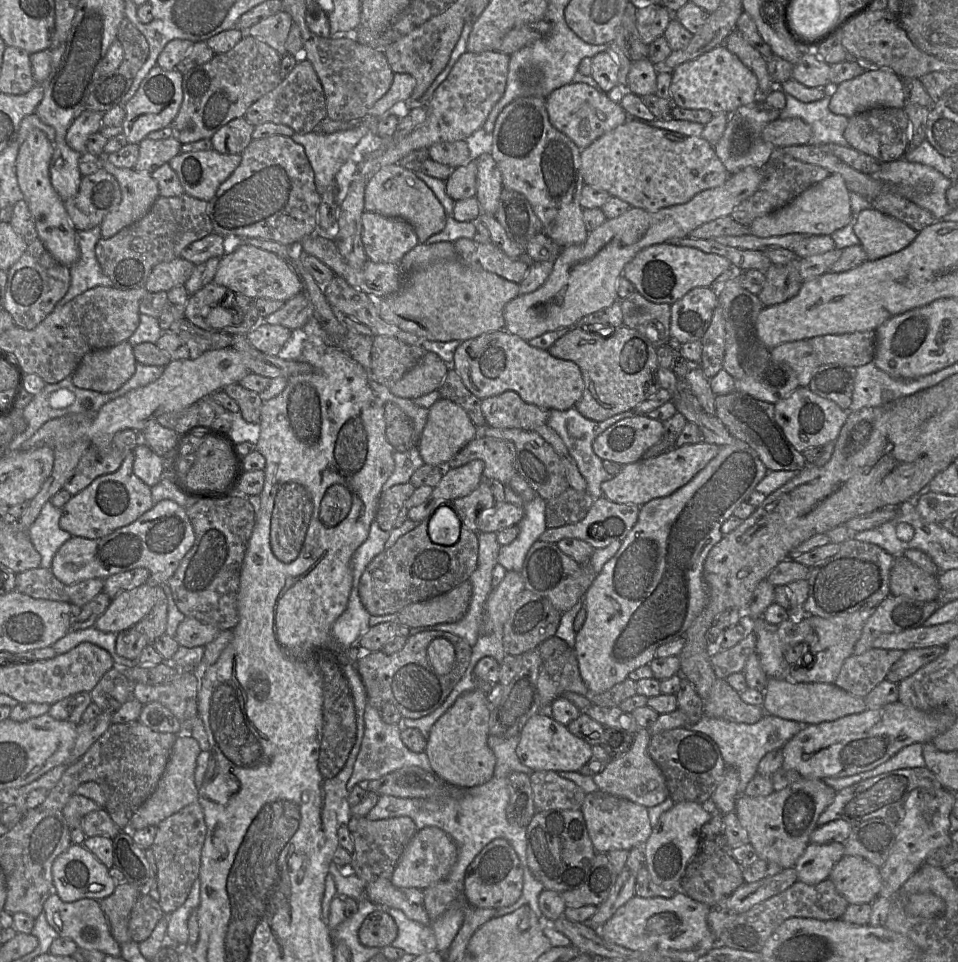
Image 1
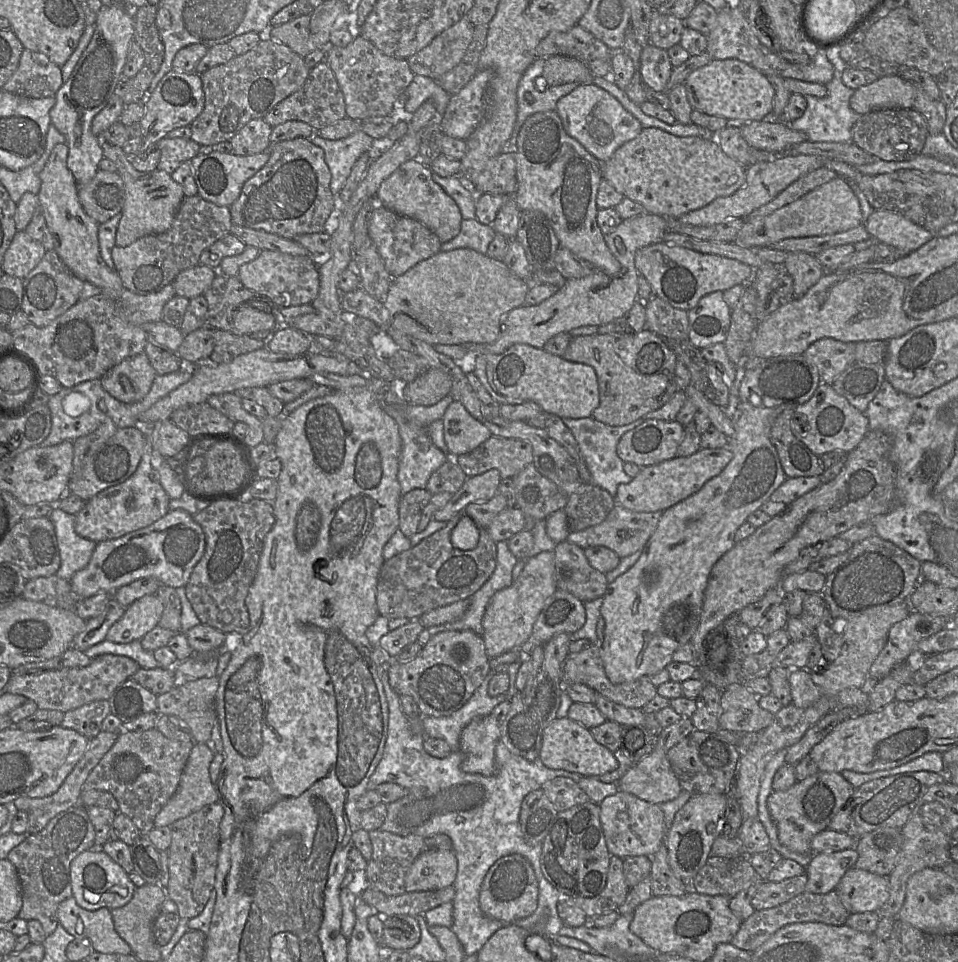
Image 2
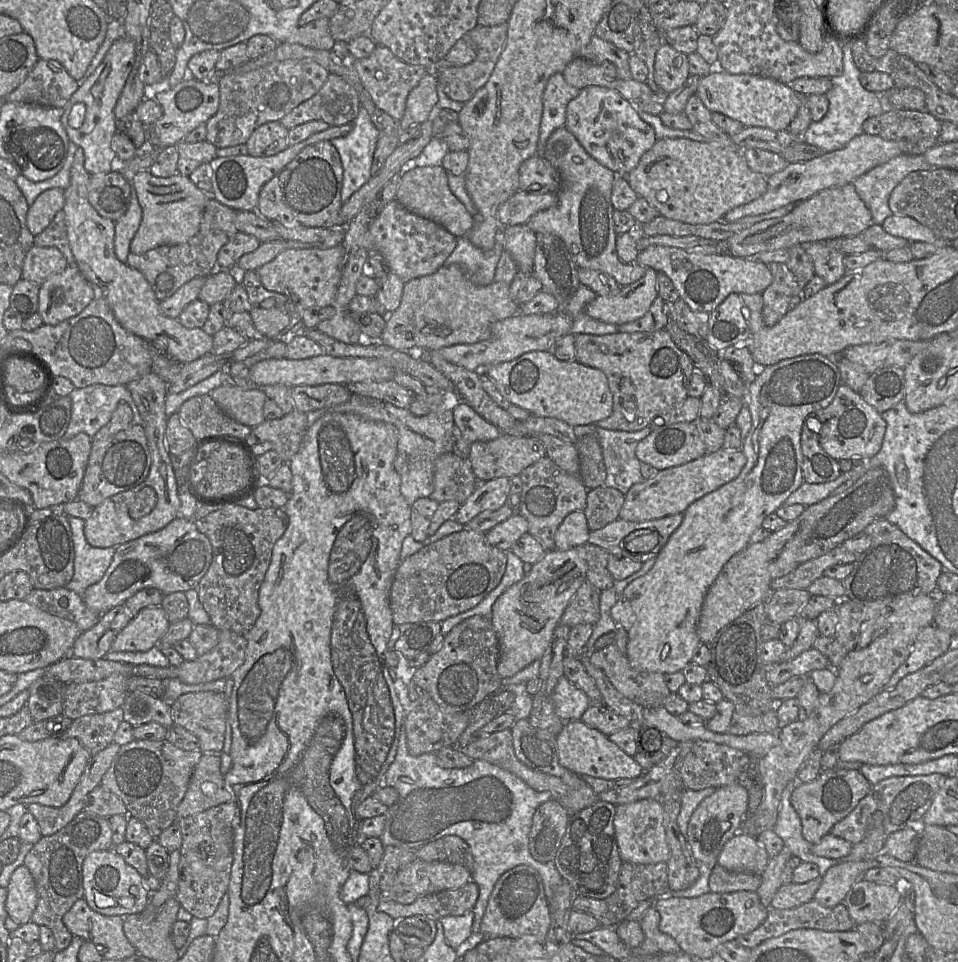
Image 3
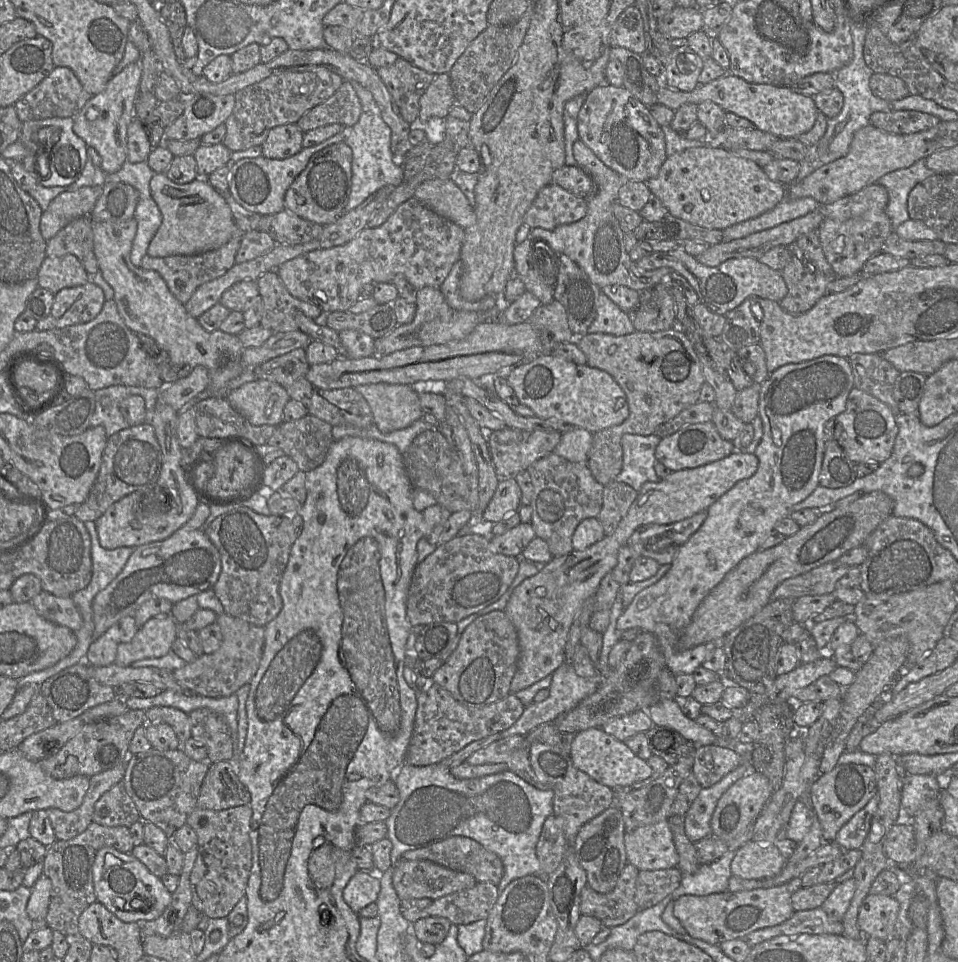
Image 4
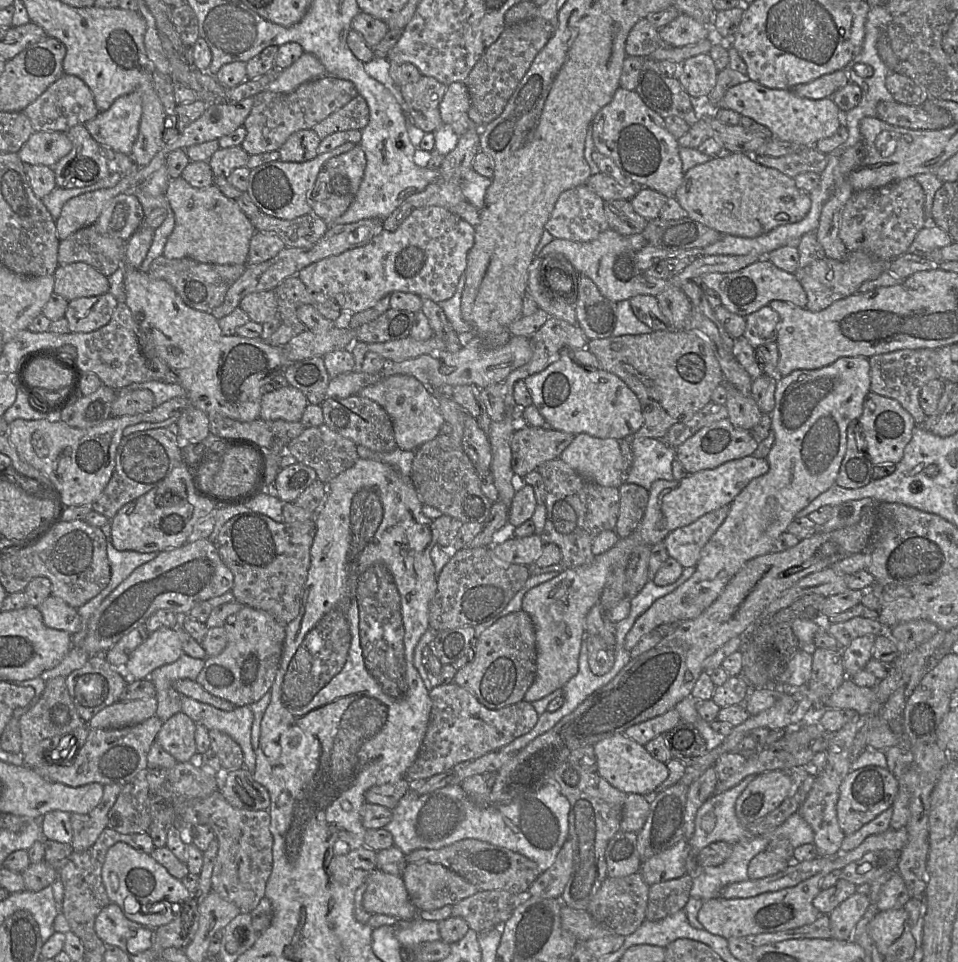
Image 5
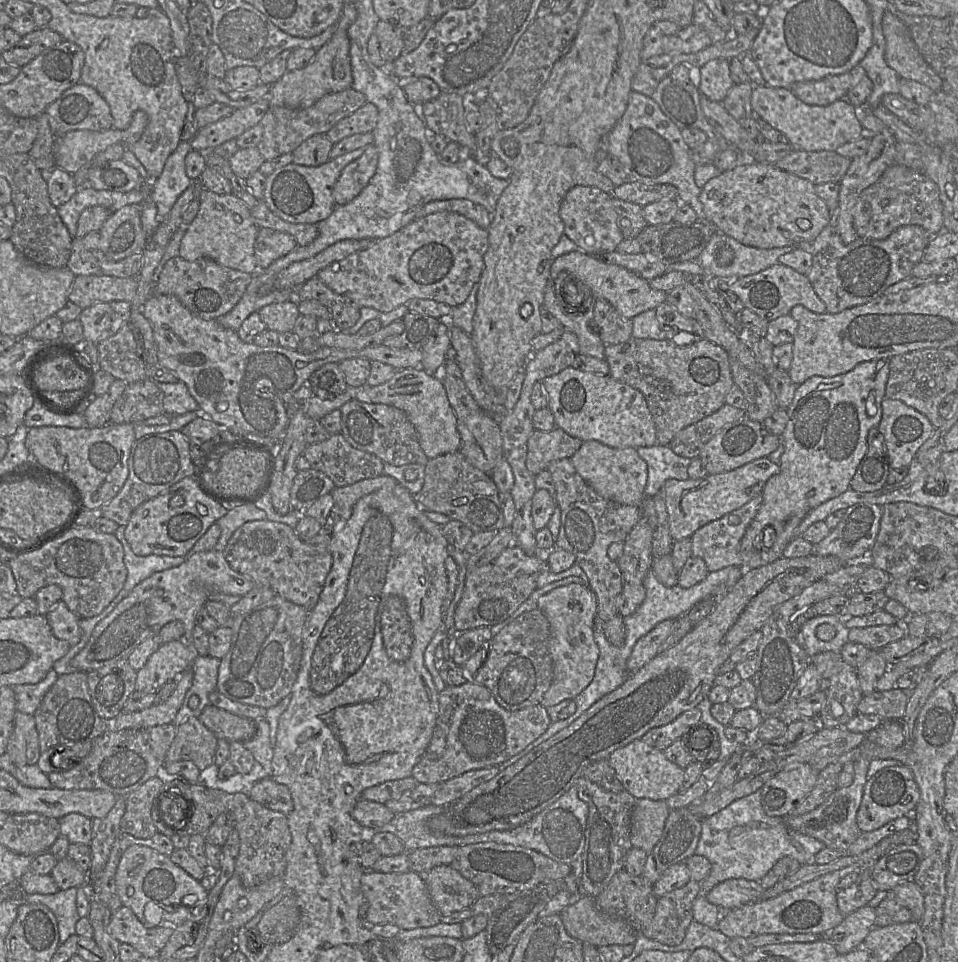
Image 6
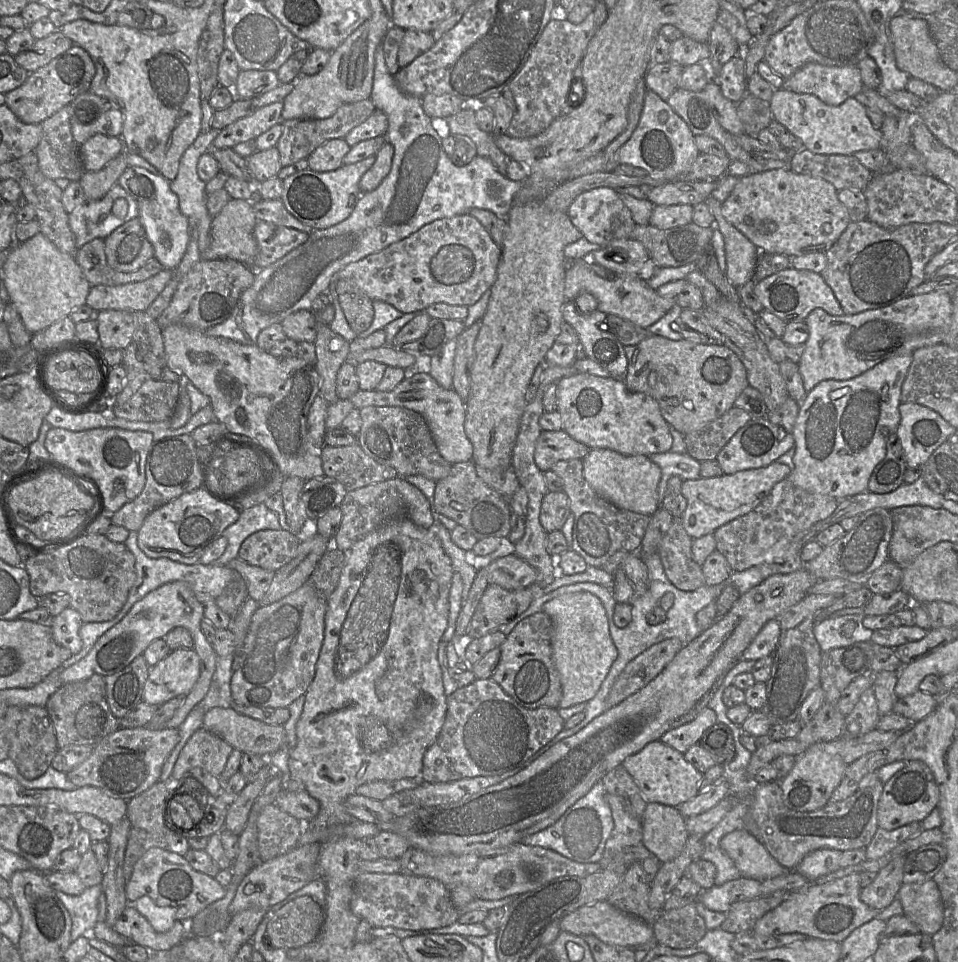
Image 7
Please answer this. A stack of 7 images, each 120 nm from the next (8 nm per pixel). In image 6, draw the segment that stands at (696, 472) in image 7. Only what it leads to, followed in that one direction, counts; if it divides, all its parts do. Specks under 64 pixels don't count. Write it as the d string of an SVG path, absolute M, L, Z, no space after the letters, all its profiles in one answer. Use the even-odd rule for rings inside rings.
M656 444L650 447L639 447L636 451L647 463L646 497L656 495L668 479L689 479L687 468L691 459L679 456L668 445Z

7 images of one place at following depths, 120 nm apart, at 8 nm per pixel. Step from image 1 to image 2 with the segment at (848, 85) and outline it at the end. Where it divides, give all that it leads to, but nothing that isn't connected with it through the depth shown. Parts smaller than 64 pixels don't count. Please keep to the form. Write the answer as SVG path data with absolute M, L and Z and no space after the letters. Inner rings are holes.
M882 76L855 89L849 105L860 115L880 109L912 108L915 95L914 85L901 76Z

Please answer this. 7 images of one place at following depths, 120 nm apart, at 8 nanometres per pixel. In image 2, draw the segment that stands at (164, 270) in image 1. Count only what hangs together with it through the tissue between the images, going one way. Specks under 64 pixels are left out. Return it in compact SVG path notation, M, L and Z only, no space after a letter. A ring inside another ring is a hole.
M198 265L182 271L171 284L177 295L189 299L203 296L218 274L218 270L206 265Z

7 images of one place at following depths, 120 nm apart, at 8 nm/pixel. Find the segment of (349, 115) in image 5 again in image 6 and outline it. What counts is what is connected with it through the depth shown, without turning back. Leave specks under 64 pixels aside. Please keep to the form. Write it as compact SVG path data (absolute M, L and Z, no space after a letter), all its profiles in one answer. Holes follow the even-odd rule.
M367 101L353 114L340 120L326 135L335 144L354 134L372 132L377 122L378 108L373 103Z

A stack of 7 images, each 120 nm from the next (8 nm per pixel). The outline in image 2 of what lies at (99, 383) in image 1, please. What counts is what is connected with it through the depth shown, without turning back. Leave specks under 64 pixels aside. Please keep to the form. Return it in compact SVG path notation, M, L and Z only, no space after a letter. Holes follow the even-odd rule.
M143 352L123 360L99 380L104 390L112 397L131 404L146 397L156 375Z

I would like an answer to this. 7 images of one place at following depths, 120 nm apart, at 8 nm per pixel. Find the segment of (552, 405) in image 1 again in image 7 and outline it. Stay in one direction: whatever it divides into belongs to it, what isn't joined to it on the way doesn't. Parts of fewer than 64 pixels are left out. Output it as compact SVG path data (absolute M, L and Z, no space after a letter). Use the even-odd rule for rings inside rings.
M575 374L565 377L556 385L557 411L562 418L562 430L590 449L607 448L623 455L644 455L646 457L671 451L673 437L669 424L663 418L657 401L648 394L631 391L622 380L591 374Z

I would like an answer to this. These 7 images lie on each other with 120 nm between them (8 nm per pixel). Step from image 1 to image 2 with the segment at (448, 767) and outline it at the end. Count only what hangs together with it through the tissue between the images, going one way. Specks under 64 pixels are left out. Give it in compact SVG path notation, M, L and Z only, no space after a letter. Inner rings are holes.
M493 716L471 721L461 732L459 749L464 758L460 768L470 774L492 776L497 771L495 747L499 743L499 723Z

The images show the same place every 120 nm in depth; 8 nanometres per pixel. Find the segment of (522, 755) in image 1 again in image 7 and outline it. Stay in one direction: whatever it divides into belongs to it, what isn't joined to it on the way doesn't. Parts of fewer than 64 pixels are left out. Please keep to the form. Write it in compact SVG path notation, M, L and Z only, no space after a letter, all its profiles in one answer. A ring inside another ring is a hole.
M659 740L648 743L639 752L628 756L621 766L632 776L647 802L672 807L694 798L703 781L703 774L687 762L682 753Z

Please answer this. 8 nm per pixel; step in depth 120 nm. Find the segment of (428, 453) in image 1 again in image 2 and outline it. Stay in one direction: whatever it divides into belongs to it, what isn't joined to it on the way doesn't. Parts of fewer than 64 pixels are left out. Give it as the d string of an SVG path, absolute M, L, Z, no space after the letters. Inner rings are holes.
M456 400L449 404L441 420L449 458L471 452L492 436L490 430Z

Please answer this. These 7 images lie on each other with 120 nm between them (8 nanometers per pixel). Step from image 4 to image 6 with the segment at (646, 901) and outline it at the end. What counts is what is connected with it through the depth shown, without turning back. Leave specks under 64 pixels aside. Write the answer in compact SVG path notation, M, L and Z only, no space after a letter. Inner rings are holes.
M691 879L682 888L657 898L653 920L649 927L640 933L665 945L679 945L694 920L693 902L700 895L699 883Z

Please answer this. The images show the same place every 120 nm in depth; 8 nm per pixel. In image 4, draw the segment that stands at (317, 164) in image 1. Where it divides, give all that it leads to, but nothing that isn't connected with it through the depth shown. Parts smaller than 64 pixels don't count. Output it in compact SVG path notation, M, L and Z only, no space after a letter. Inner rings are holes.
M350 82L361 104L358 122L343 130L344 143L353 153L351 191L344 213L349 212L363 203L371 194L385 187L397 187L404 179L403 167L394 162L391 151L391 130L384 122L381 111L373 95L357 82Z

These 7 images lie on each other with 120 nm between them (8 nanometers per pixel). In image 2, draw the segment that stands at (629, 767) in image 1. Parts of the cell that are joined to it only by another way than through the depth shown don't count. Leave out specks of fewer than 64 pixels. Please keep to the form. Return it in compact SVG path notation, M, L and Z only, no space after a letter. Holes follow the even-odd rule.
M657 744L649 755L634 762L616 785L619 791L657 805L676 799L682 792L665 751Z

